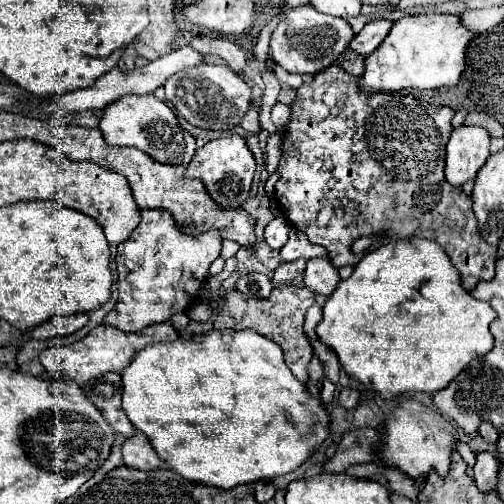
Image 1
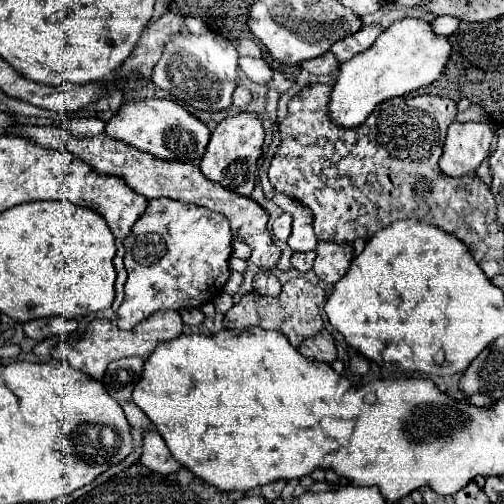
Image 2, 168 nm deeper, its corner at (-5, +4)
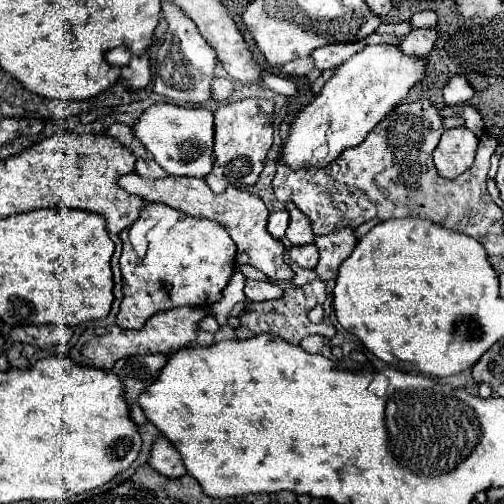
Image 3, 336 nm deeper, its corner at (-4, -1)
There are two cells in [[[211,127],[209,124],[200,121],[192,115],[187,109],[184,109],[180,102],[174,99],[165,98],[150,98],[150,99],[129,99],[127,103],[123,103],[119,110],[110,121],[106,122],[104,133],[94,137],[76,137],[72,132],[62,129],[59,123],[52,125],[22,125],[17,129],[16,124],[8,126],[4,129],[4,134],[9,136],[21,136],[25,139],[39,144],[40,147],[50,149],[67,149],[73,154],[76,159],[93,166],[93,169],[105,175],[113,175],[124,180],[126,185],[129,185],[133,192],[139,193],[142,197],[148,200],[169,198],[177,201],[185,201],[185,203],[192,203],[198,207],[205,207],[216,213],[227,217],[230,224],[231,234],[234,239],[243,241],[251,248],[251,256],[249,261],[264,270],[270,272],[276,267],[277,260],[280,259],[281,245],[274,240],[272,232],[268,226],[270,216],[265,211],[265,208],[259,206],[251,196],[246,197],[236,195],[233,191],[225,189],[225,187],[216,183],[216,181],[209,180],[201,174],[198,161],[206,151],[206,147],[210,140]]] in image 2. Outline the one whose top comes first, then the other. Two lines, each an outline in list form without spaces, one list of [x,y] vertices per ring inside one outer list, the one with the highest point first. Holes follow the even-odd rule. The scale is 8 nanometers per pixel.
[[[150,98],[129,99],[123,103],[110,121],[106,122],[104,133],[110,139],[127,143],[136,149],[151,153],[161,160],[193,162],[198,164],[210,140],[211,127],[200,121],[180,102],[174,99]]]
[[[57,122],[52,125],[37,126],[23,124],[20,129],[17,129],[14,123],[4,129],[4,134],[24,137],[35,144],[39,144],[40,147],[67,149],[76,159],[81,159],[81,161],[93,166],[95,171],[121,178],[126,185],[129,185],[130,189],[133,189],[133,192],[139,193],[148,200],[176,199],[220,213],[227,217],[233,238],[243,241],[251,248],[249,261],[259,269],[264,270],[264,272],[270,272],[271,269],[275,268],[277,260],[282,255],[281,245],[274,240],[272,232],[270,232],[268,226],[270,216],[265,208],[253,201],[251,196],[236,195],[233,191],[229,191],[229,189],[225,189],[225,187],[216,183],[216,181],[207,179],[201,174],[198,164],[161,160],[151,155],[151,153],[145,153],[145,151],[136,149],[127,143],[110,139],[105,133],[94,137],[76,137],[72,132],[62,129]]]

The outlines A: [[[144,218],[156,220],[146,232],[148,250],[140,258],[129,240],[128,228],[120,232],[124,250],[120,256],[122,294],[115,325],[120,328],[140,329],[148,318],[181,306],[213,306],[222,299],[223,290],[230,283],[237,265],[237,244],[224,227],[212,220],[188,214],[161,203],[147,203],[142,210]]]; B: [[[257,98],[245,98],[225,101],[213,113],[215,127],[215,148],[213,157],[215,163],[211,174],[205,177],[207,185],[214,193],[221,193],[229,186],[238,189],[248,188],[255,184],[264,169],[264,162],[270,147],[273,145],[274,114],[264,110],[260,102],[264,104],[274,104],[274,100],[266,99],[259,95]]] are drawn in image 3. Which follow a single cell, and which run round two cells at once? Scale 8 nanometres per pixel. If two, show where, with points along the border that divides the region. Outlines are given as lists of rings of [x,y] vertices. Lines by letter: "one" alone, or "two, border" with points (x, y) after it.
A: one
B: one

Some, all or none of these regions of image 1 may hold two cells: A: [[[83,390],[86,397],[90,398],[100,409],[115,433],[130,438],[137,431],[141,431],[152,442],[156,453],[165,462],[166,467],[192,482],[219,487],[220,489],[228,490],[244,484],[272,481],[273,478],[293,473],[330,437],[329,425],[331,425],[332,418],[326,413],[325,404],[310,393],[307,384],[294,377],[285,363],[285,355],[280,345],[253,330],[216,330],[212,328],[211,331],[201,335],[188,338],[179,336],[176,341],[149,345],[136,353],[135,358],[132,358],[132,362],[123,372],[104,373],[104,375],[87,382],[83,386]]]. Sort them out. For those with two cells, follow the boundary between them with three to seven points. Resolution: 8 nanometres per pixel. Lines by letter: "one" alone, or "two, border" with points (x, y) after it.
A: two, border (121, 373), (121, 406), (128, 420), (137, 430)

